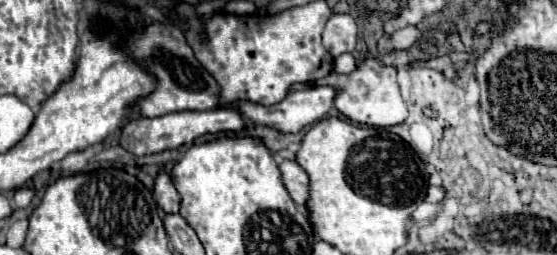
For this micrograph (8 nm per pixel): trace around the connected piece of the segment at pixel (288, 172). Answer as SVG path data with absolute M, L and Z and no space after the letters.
M283 160L279 164L279 172L281 172L281 180L289 192L289 196L293 198L293 202L297 206L305 206L309 194L307 194L307 186L309 186L309 176L307 172L291 160Z

